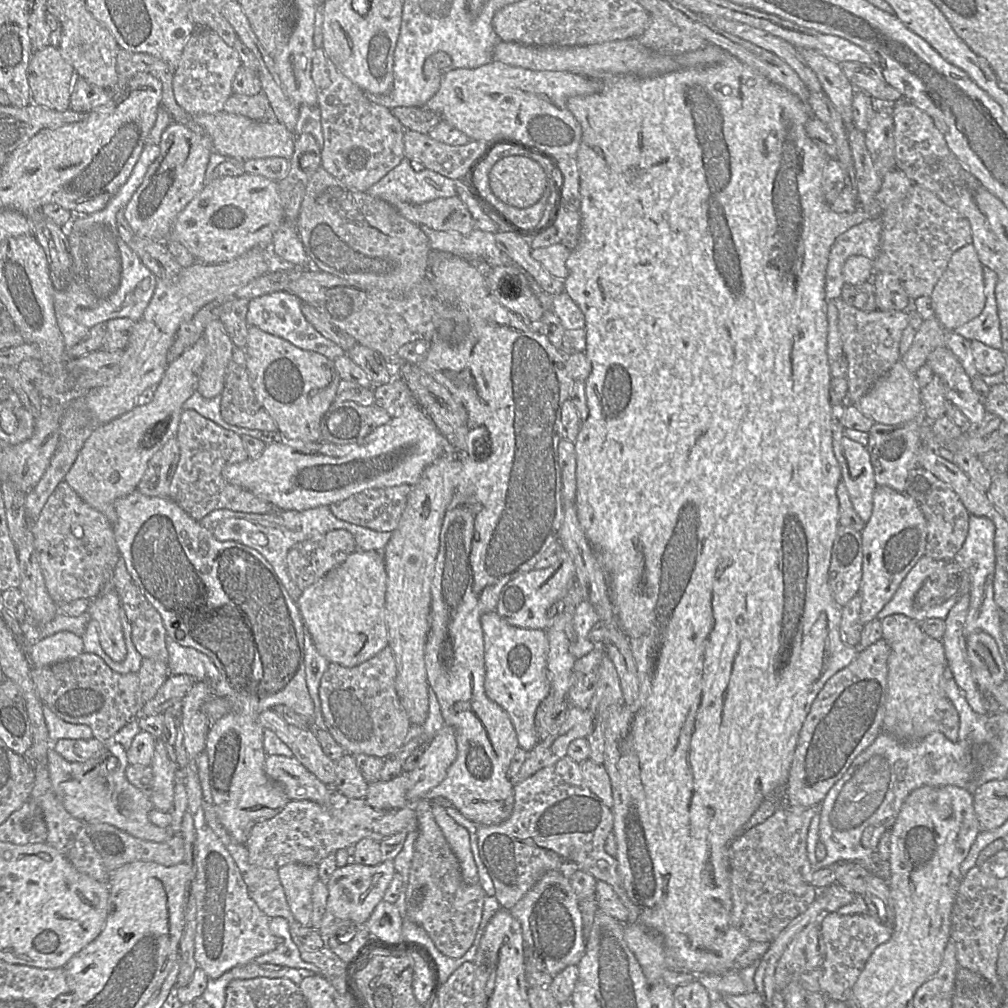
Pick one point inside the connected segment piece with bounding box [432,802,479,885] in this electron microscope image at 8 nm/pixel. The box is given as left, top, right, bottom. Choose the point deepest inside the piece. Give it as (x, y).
(458, 837)

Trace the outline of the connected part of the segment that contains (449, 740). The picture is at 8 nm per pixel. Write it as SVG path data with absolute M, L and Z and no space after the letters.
M445 725L432 738L418 765L409 773L407 800L417 802L428 791L438 786L445 779L456 756L455 730Z

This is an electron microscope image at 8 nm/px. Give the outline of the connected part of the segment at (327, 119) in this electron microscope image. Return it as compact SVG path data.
M322 47L315 48L311 76L322 116L324 142L321 149L321 166L348 189L366 192L405 157L405 128L390 109L369 100L364 91L335 66Z

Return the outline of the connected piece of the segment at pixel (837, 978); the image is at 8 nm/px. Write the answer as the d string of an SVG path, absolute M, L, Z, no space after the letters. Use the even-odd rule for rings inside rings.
M830 912L822 919L819 929L824 946L822 974L819 979L821 993L826 1000L849 1002L853 987L868 959L878 946L891 939L894 926L880 923L869 913L839 915Z

